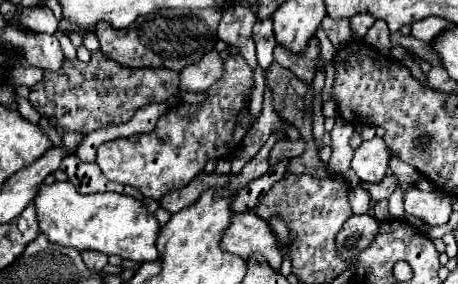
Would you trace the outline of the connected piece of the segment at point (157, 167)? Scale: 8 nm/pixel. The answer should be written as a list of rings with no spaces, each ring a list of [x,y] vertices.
[[[229,56],[223,62],[223,76],[221,80],[217,80],[205,94],[207,98],[201,104],[179,104],[171,110],[167,110],[165,114],[159,116],[157,126],[153,132],[145,132],[145,134],[133,134],[129,138],[117,138],[113,142],[103,142],[97,148],[97,164],[101,168],[101,172],[119,184],[129,184],[135,186],[143,192],[145,198],[153,198],[153,200],[161,200],[165,192],[179,190],[183,186],[187,186],[197,172],[203,170],[203,166],[211,159],[220,159],[229,156],[235,148],[241,146],[249,126],[251,126],[251,114],[249,114],[249,96],[253,90],[253,72],[247,66],[247,62],[243,60],[243,56]]]

